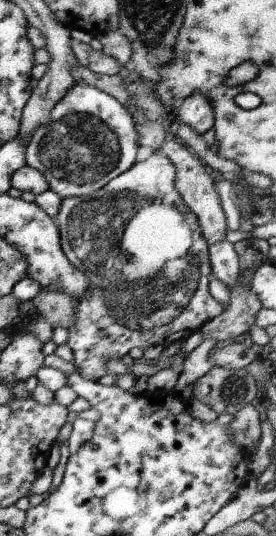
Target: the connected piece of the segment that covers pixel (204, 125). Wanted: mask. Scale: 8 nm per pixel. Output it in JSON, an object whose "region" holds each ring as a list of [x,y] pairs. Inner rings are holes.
{"region":[[[193,93],[191,97],[183,99],[176,115],[172,118],[178,124],[188,125],[196,134],[203,135],[213,125],[213,109],[205,95]]]}

